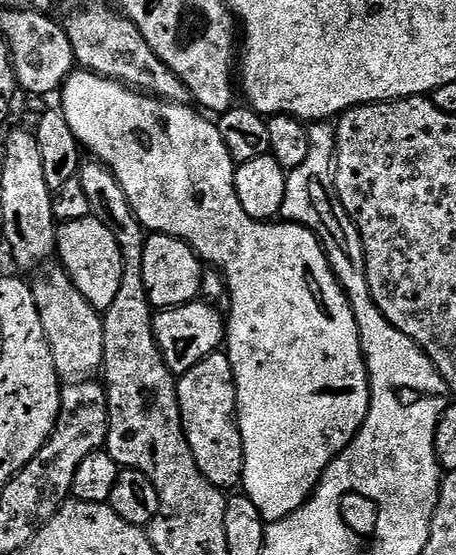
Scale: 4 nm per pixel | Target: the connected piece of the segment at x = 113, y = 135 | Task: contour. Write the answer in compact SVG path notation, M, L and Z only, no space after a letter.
M82 68L72 72L64 82L61 97L63 97L61 109L65 120L69 120L69 128L73 128L73 136L77 136L80 147L86 153L87 150L91 153L88 155L94 156L111 169L144 231L152 234L168 234L181 239L182 242L188 242L208 267L225 272L227 298L229 303L231 302L231 315L228 313L225 318L225 353L227 359L231 361L235 377L239 431L243 441L241 490L249 500L253 500L257 512L261 512L264 523L270 524L297 512L297 508L304 506L307 499L311 497L311 493L315 491L315 486L321 480L325 468L355 439L361 424L365 424L365 416L369 412L371 403L371 377L367 375L367 362L363 358L361 340L357 332L357 320L353 316L353 308L345 292L339 287L335 273L327 263L327 254L323 251L322 242L312 230L306 230L304 226L299 226L296 222L286 220L259 222L248 216L245 208L241 208L241 200L237 200L236 163L231 161L229 148L225 148L225 140L221 140L219 127L206 113L200 112L194 105L164 102L162 98L153 98L146 92L133 90L130 86L113 81L112 78L103 78L91 70Z

